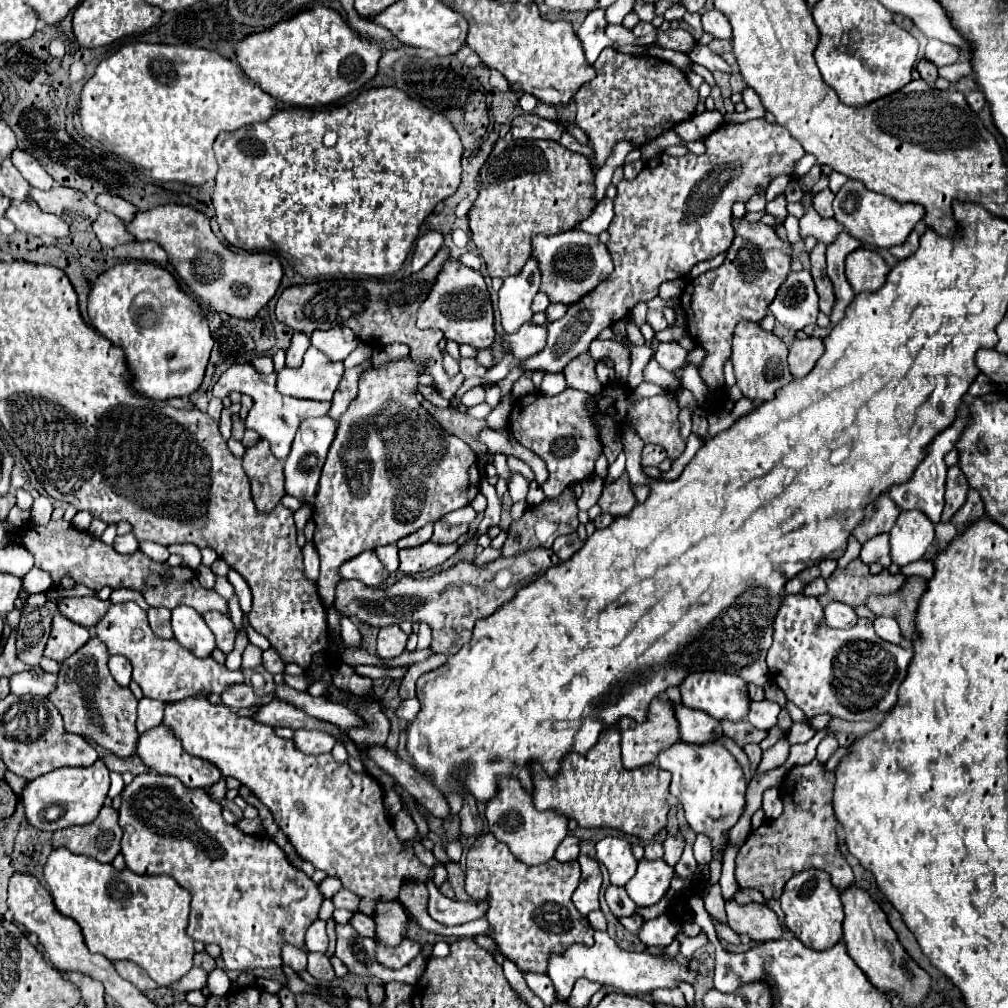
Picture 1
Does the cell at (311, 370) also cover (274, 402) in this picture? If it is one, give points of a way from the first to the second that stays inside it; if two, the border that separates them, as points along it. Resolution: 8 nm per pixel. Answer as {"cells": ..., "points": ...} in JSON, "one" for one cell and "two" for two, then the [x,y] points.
{"cells":"two","points":[[276,371],[277,390],[281,394],[292,396],[295,398],[302,398],[305,400],[332,401]]}

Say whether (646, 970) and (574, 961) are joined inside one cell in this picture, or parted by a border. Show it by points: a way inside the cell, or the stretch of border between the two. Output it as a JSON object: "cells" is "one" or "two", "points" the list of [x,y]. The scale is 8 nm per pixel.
{"cells":"one","points":[[621,968]]}

